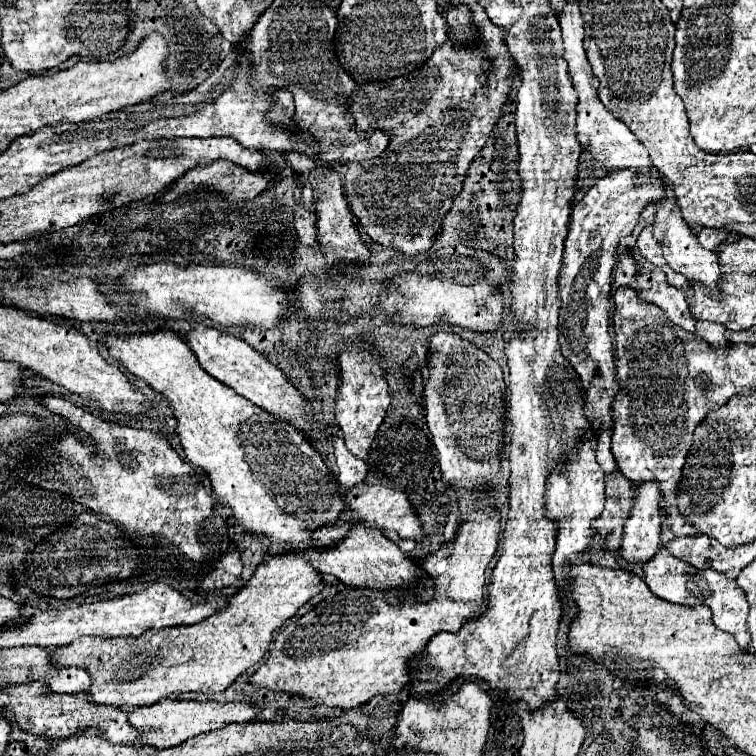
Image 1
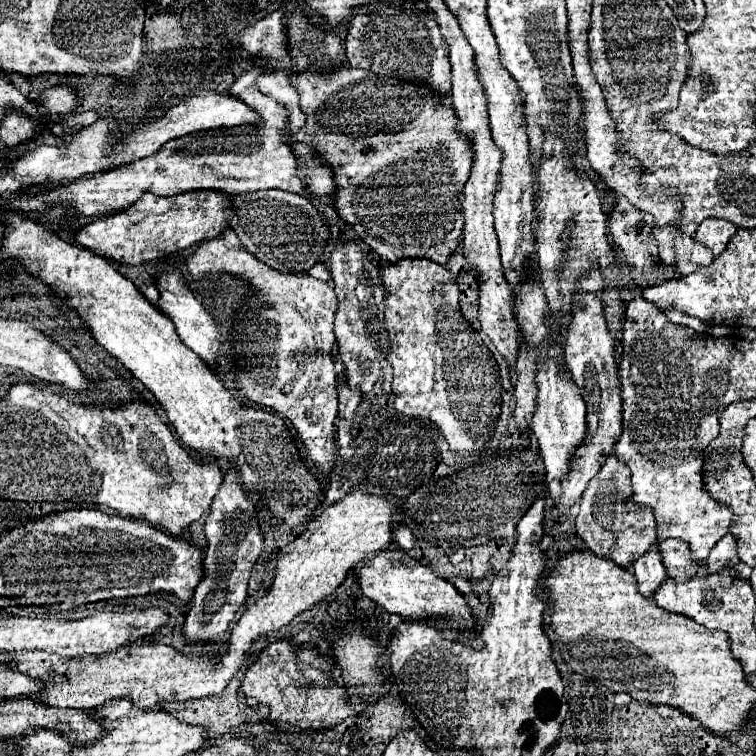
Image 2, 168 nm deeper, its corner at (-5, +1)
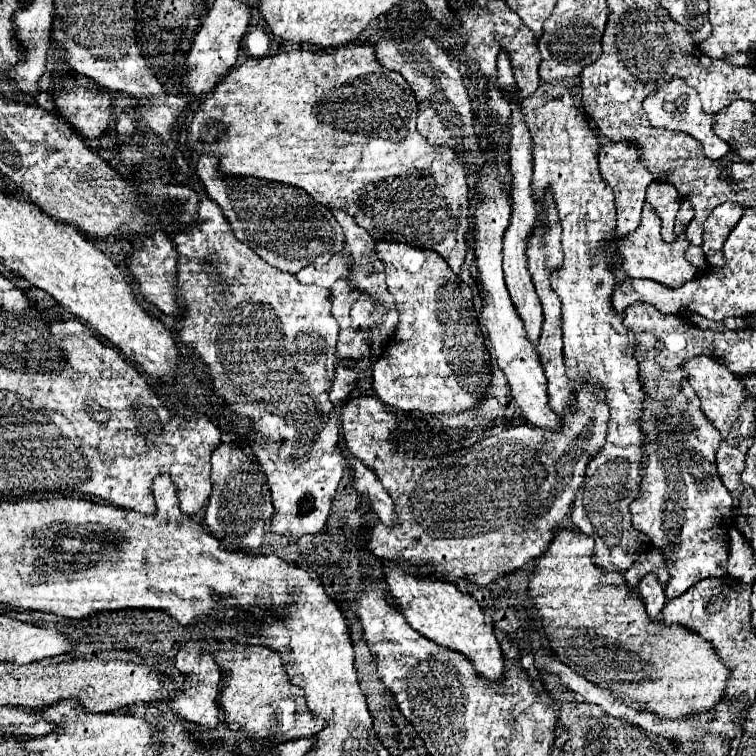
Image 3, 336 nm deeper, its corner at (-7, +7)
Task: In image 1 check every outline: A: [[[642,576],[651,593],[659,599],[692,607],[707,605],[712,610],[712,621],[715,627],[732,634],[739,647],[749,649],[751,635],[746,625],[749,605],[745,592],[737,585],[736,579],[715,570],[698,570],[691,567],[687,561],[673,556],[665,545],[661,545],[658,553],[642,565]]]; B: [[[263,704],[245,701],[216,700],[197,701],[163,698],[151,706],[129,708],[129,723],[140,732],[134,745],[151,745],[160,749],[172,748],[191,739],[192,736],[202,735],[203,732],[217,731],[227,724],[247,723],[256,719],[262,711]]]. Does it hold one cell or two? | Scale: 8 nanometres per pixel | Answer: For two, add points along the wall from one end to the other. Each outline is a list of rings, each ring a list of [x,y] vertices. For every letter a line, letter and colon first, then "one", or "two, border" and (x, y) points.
A: one
B: one

